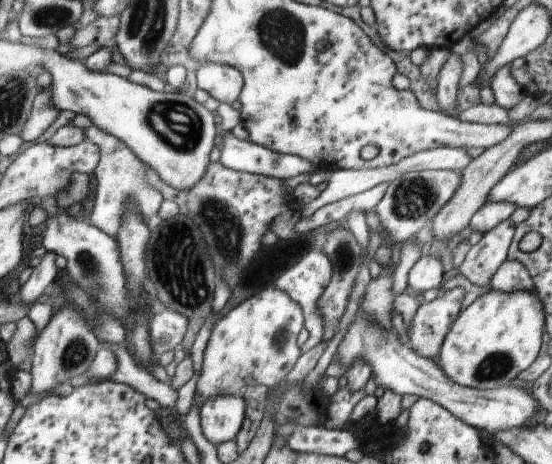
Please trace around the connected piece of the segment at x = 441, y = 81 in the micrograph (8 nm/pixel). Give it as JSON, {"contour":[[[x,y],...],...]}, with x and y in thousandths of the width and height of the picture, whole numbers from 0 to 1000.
{"contour":[[[817,112],[804,136],[792,168],[788,205],[795,233],[804,241],[822,241],[830,228],[826,198],[832,192],[832,172],[837,159],[837,136],[830,119]]]}

